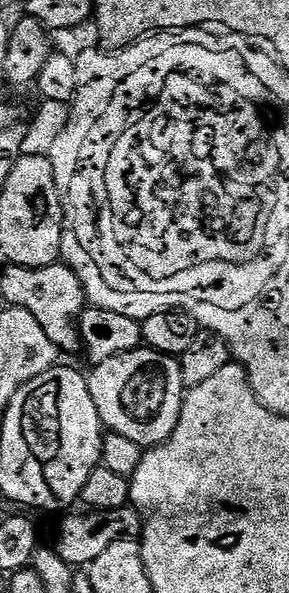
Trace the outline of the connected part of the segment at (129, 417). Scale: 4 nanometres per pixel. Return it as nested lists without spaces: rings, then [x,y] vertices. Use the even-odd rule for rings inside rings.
[[[141,346],[133,352],[106,358],[106,362],[91,370],[93,372],[89,371],[86,376],[90,398],[94,398],[100,423],[108,432],[130,438],[130,442],[145,450],[164,444],[172,437],[180,421],[186,391],[177,357]]]

